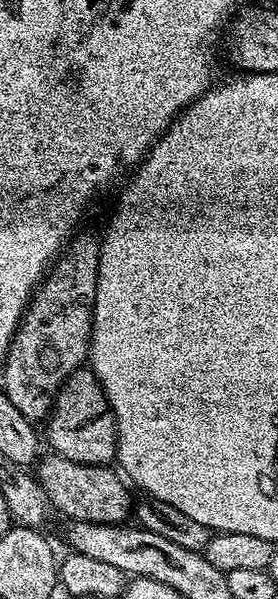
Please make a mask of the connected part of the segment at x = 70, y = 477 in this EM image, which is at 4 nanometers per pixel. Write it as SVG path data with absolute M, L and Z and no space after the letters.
M50 453L48 457L42 457L36 463L35 477L38 485L49 497L50 507L56 513L58 510L74 522L102 522L104 525L124 523L128 519L125 517L134 513L135 498L129 495L130 487L116 469L109 466L75 464L75 460L67 460L55 453Z

